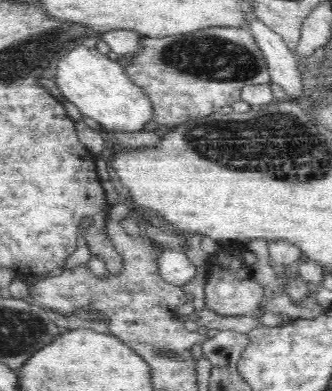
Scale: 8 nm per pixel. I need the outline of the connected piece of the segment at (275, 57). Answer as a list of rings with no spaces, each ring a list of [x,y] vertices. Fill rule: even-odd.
[[[259,19],[250,20],[244,26],[253,32],[259,50],[265,56],[272,83],[280,85],[287,97],[298,98],[303,93],[303,79],[297,68],[297,60],[275,32],[267,28]]]

